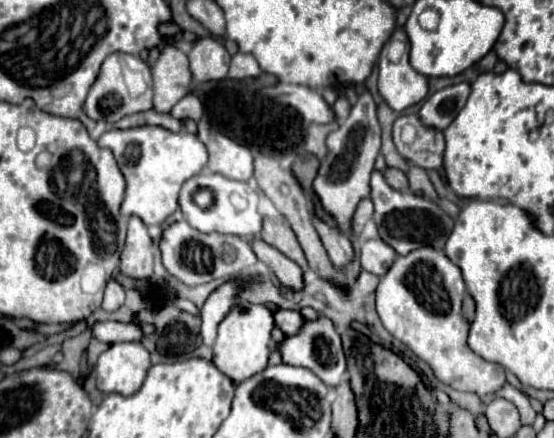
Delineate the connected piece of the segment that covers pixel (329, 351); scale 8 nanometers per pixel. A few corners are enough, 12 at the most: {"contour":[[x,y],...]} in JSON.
{"contour":[[325,316],[275,346],[325,386],[345,374],[341,336]]}

